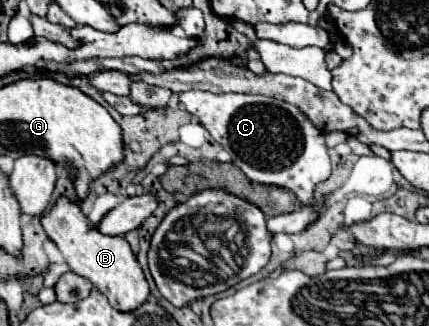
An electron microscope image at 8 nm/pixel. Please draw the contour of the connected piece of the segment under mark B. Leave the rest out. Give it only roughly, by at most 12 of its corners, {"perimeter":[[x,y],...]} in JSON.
{"perimeter":[[60,196],[40,218],[70,270],[116,310],[150,288],[124,236]]}

